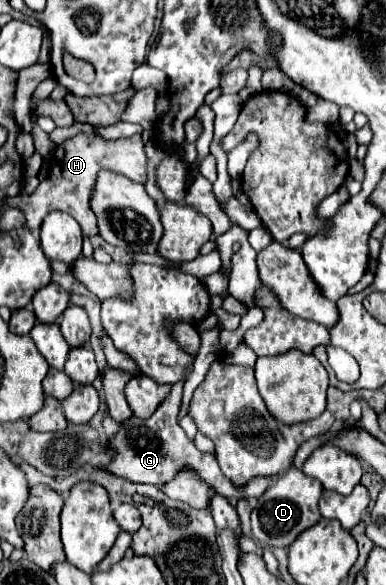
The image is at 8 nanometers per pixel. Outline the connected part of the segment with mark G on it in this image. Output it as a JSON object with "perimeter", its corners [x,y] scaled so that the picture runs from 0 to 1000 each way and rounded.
{"perimeter":[[[464,653],[443,663],[438,677],[412,691],[402,708],[386,711],[381,718],[365,718],[355,711],[339,711],[334,718],[324,718],[308,728],[308,738],[267,759],[267,769],[288,773],[288,786],[282,786],[282,793],[272,793],[262,800],[272,807],[313,814],[324,821],[360,824],[360,827],[396,827],[396,831],[422,831],[438,821],[448,821],[453,810],[490,800],[490,803],[510,807],[541,827],[541,834],[552,834],[557,841],[567,841],[573,848],[593,851],[593,855],[598,851],[614,851],[614,855],[619,851],[671,851],[692,838],[692,831],[702,827],[707,817],[676,817],[676,821],[661,817],[635,834],[609,834],[593,821],[583,821],[557,779],[516,773],[505,766],[500,752],[490,752],[484,742],[474,738],[474,732],[464,728],[459,708],[469,697],[469,670],[474,670],[474,653]]]}

